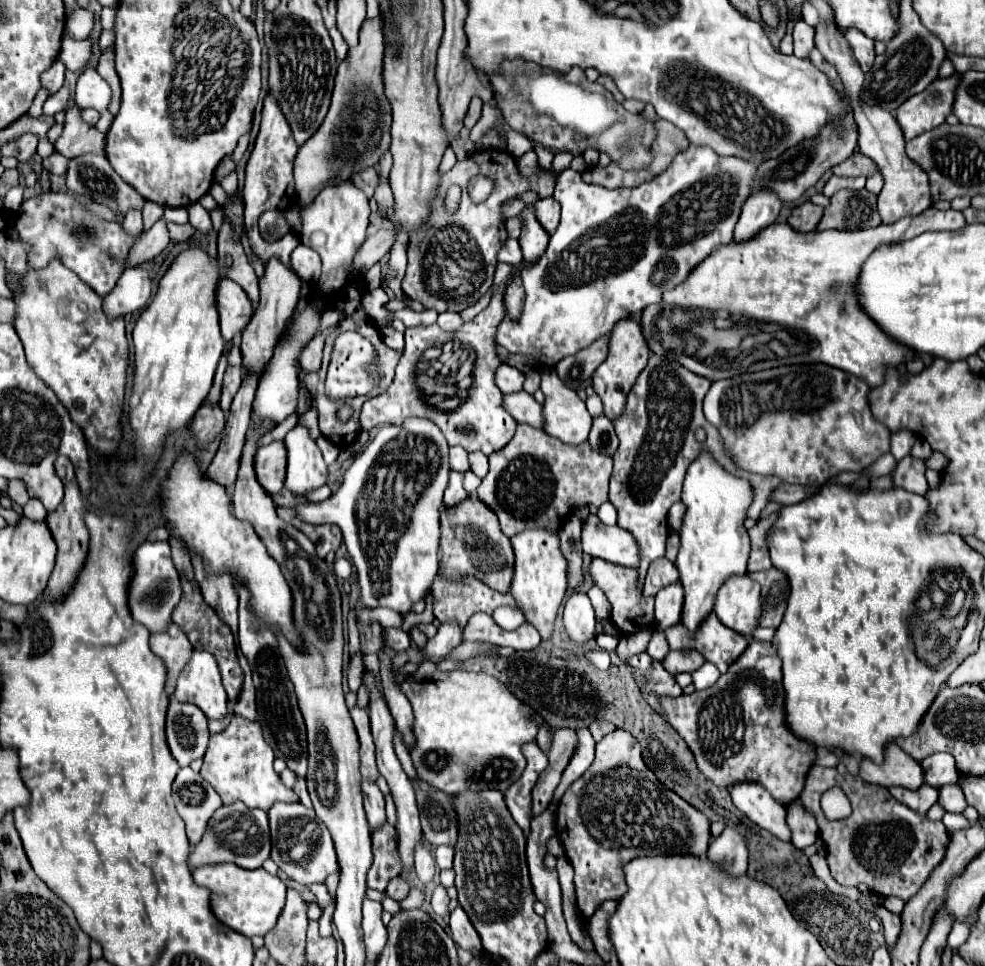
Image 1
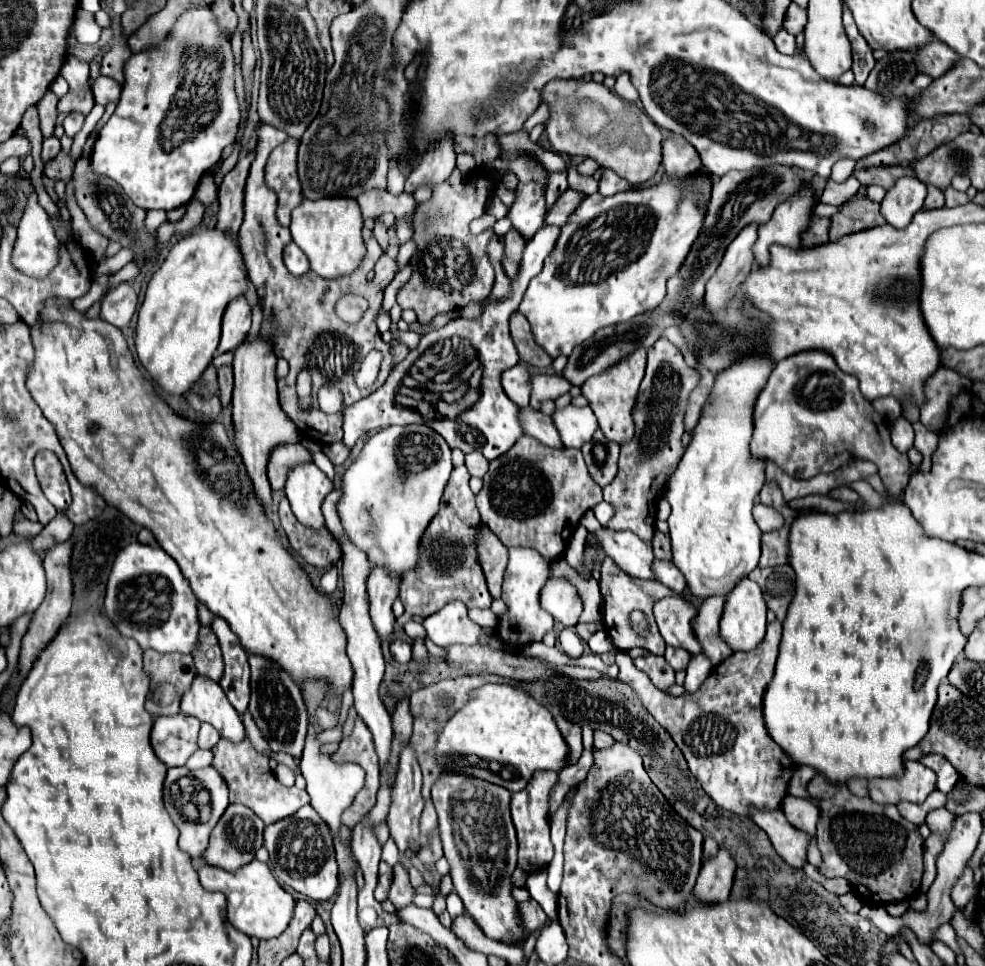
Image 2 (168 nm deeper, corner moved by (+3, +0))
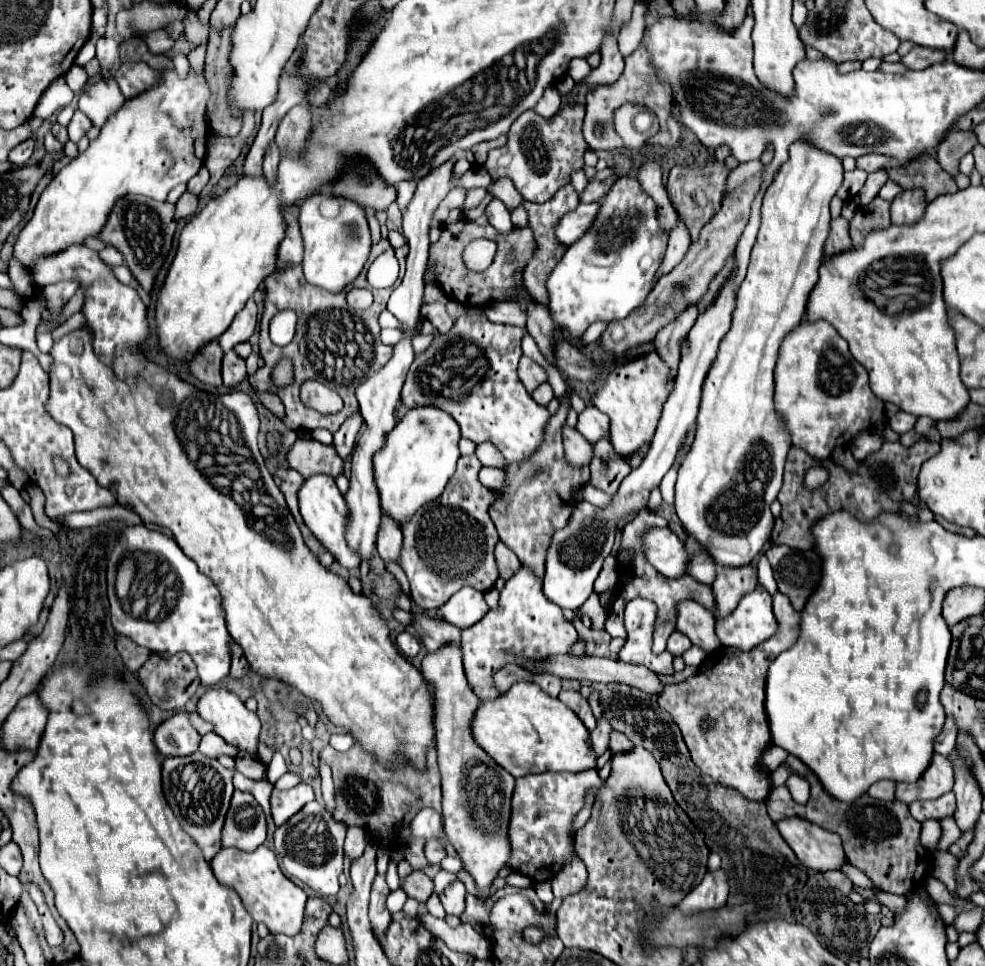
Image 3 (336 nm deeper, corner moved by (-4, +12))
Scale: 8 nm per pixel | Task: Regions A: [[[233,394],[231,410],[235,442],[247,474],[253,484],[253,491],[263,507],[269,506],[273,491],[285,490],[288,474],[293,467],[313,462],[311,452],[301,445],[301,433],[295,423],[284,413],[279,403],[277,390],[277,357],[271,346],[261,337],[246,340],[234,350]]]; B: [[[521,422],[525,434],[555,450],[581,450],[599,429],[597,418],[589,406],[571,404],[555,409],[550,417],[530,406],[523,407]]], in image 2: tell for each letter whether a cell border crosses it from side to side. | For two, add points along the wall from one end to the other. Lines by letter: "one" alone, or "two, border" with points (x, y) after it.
A: two, border (299, 443), (279, 445), (271, 452), (266, 466), (266, 474), (272, 492)
B: two, border (551, 416), (551, 420), (559, 433), (564, 448)

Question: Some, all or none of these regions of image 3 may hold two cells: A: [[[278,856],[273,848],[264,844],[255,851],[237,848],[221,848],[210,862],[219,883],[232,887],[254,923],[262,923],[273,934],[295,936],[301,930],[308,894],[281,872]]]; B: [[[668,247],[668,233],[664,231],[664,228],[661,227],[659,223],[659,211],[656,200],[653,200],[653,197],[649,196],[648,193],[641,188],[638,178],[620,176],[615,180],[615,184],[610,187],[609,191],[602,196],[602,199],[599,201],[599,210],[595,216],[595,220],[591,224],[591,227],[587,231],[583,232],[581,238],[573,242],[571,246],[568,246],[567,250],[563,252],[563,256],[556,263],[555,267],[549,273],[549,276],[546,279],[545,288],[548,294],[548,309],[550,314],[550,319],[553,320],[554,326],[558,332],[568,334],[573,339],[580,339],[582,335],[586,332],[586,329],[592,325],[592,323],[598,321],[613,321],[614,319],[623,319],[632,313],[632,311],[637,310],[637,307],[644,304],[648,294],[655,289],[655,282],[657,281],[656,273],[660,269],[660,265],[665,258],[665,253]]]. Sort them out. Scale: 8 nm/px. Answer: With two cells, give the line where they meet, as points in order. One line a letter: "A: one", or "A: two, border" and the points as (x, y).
A: one
B: one

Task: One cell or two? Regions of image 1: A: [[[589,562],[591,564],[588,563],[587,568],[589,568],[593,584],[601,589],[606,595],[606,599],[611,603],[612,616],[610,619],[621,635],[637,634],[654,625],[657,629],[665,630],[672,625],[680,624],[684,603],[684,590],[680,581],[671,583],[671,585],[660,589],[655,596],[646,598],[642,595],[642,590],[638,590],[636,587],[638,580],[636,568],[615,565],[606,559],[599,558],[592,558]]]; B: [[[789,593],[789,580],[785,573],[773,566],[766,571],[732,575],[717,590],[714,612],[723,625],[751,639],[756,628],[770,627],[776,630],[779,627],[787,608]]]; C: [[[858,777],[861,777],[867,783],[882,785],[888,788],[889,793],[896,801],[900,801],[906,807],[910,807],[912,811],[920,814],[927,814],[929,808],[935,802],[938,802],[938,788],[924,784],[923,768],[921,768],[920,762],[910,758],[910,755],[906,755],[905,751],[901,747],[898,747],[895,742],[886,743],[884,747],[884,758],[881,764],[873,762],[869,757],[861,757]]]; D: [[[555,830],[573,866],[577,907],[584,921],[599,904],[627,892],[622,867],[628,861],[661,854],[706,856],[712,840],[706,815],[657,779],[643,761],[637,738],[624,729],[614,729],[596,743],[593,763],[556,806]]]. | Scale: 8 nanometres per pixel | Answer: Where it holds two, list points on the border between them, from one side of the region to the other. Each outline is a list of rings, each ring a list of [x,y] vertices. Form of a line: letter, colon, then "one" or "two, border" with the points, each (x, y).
A: two, border (654, 596), (653, 620), (655, 624)
B: two, border (748, 573), (760, 587), (759, 600), (761, 611), (755, 625), (756, 627)
C: two, border (924, 784), (916, 789), (898, 785), (887, 787)
D: one

